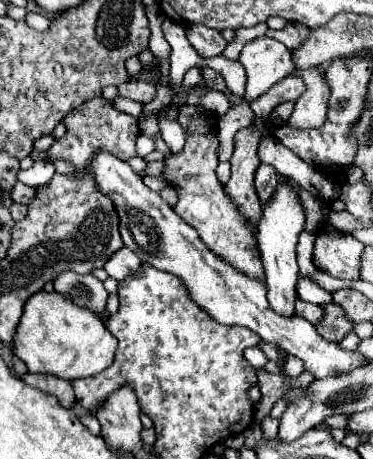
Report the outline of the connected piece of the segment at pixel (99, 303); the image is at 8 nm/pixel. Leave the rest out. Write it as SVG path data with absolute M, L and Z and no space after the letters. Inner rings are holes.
M64 271L54 279L54 289L58 293L70 293L76 305L88 307L98 315L106 307L108 293L94 275L78 275L74 271Z

